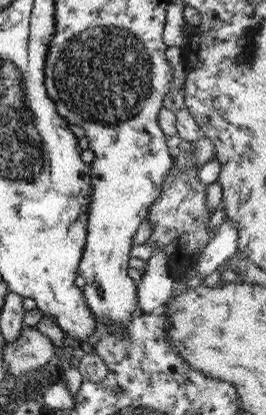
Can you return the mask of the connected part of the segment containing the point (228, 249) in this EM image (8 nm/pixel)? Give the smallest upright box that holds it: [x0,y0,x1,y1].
[196,220,238,285]

